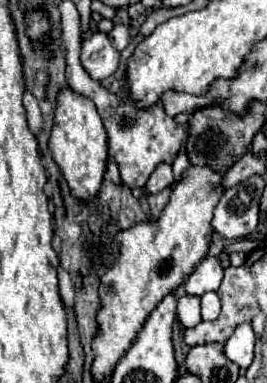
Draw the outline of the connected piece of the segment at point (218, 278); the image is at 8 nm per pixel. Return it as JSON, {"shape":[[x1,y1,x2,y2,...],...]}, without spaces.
{"shape":[[207,256,197,270,187,278,185,290,189,296,203,296,209,290,219,290,223,282,223,266,217,256]]}

